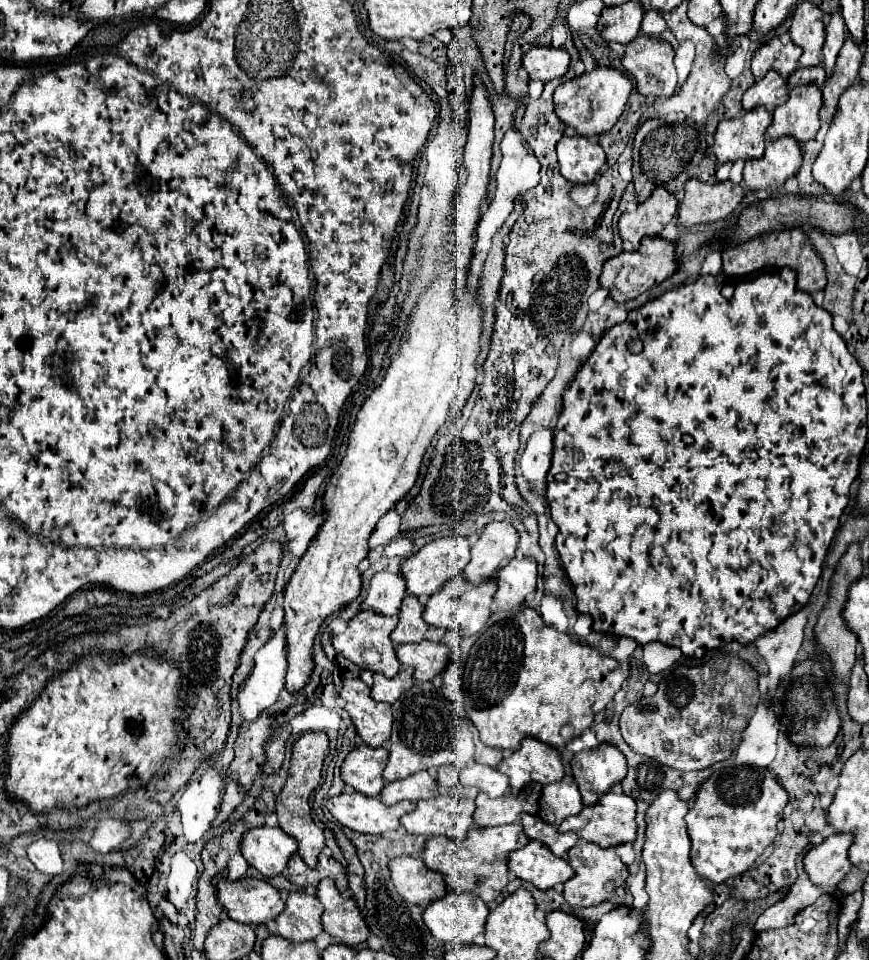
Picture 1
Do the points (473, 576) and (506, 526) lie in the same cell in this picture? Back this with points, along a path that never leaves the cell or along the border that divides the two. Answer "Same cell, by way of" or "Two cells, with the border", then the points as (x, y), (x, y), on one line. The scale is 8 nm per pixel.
Same cell, by way of (474, 566), (492, 552)

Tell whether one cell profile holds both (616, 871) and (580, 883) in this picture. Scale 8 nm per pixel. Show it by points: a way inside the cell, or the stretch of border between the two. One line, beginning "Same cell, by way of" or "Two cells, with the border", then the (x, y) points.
Same cell, by way of (580, 882)

